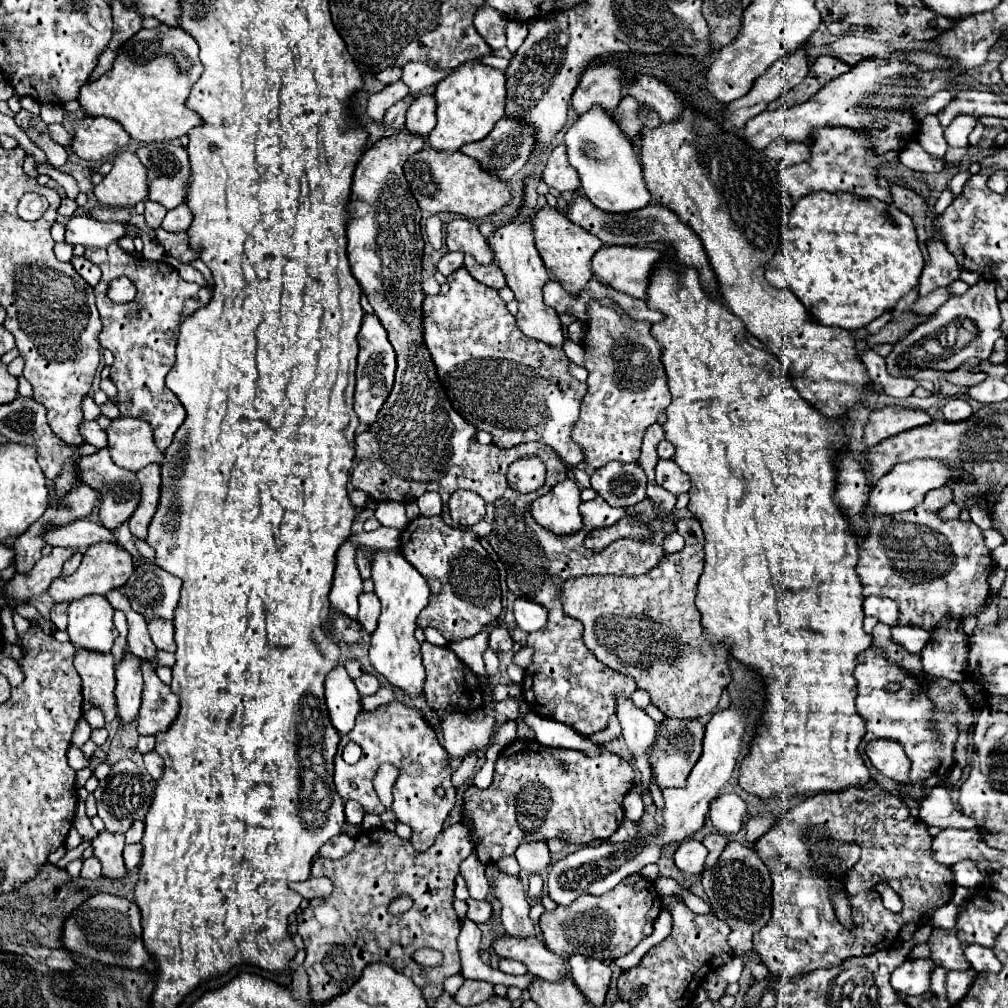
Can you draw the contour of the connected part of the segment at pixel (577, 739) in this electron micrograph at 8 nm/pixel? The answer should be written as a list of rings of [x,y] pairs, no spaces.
[[[529,712],[525,716],[525,722],[535,730],[535,738],[537,738],[539,744],[555,746],[555,748],[577,748],[577,750],[585,752],[587,756],[597,756],[597,754],[605,752],[603,746],[593,744],[591,740],[581,736],[573,728],[571,730],[565,728],[565,724],[559,724],[559,722],[535,716],[533,712]]]

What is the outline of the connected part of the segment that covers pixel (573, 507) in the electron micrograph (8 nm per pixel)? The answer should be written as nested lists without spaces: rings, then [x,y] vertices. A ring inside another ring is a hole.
[[[563,480],[551,488],[545,496],[531,504],[531,516],[537,524],[559,536],[569,536],[583,528],[579,514],[579,488],[575,480]]]

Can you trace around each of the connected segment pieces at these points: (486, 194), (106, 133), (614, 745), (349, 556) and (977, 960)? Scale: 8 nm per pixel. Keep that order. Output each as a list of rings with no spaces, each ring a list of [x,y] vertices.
[[[425,146],[417,154],[409,156],[405,162],[405,178],[409,188],[423,212],[455,212],[467,218],[479,220],[499,212],[511,202],[511,186],[505,180],[497,180],[491,172],[485,172],[477,160],[465,156],[463,152],[435,152]]]
[[[83,116],[73,124],[73,152],[87,162],[103,162],[127,146],[131,136],[111,118]]]
[[[618,737],[609,742],[606,742],[604,743],[604,746],[611,753],[618,755],[619,757],[631,763],[632,767],[634,766],[631,753],[622,738]]]
[[[345,542],[337,554],[337,568],[333,588],[329,592],[329,602],[333,610],[341,614],[357,614],[357,596],[363,592],[363,580],[355,564],[355,550],[357,546]]]
[[[971,944],[965,948],[965,958],[969,960],[969,964],[975,972],[999,972],[1001,970],[1001,962],[997,960],[997,956],[993,954],[991,948]]]

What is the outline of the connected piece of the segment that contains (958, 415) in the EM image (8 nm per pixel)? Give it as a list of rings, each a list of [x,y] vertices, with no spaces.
[[[951,398],[945,402],[945,406],[941,408],[943,412],[943,418],[945,422],[963,422],[971,416],[971,406],[967,400],[961,400],[961,398]]]

